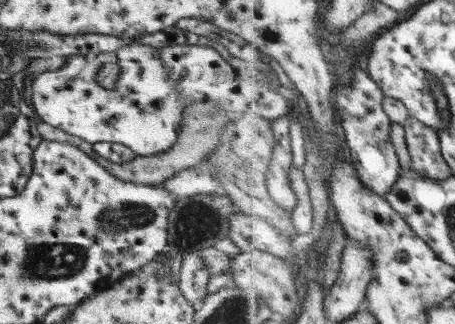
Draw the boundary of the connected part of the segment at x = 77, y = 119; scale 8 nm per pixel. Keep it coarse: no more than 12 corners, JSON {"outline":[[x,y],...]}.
{"outline":[[150,46],[114,88],[72,55],[31,76],[32,110],[84,142],[168,150],[182,104]]}

